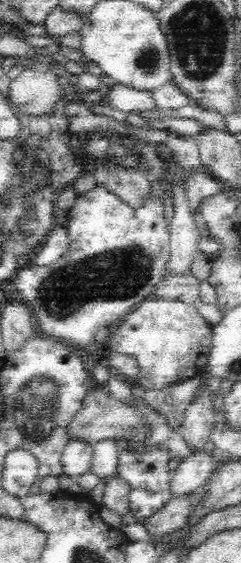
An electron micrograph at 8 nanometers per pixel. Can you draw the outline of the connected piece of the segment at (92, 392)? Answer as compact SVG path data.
M86 367L88 370L87 390L83 399L83 406L75 415L73 423L70 424L68 437L82 437L84 441L92 445L106 441L106 439L114 440L118 437L118 439L125 439L130 447L143 448L144 441L150 439L150 435L152 435L152 425L150 425L146 413L142 413L140 407L134 407L128 401L121 403L110 397L106 387L100 386L90 377L89 369L90 367Z

